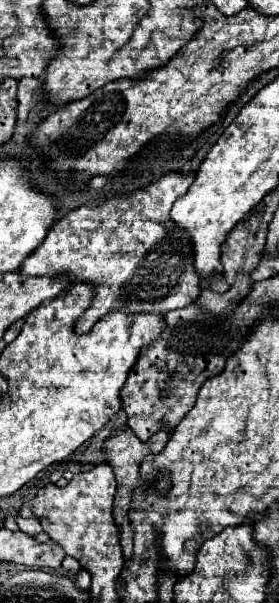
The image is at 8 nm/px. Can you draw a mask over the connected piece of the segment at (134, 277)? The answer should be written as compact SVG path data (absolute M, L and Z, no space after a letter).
M169 172L157 182L149 184L147 188L123 196L123 198L109 198L103 202L97 202L93 206L83 206L73 212L69 212L65 218L55 222L45 236L43 244L23 262L19 268L19 280L27 280L29 276L49 276L59 278L59 274L67 276L71 284L91 284L95 288L95 298L87 312L83 312L75 322L75 334L89 332L97 320L101 320L107 312L123 312L123 314L163 314L175 308L189 306L197 300L201 286L199 276L193 268L193 254L191 254L191 240L183 230L179 230L171 218L169 210L173 202L185 194L185 190L191 186L195 174L189 174L187 178L179 172Z

